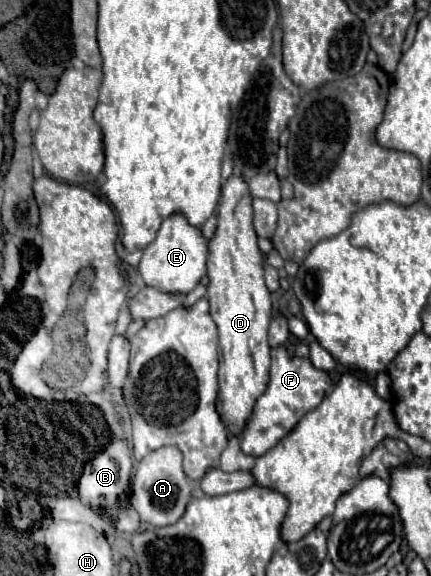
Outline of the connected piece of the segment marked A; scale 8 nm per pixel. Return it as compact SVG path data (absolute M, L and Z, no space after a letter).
M166 445L166 447L152 451L150 455L146 455L138 463L138 469L130 483L130 489L132 489L130 503L138 511L142 521L146 521L154 527L166 527L166 525L176 523L184 515L188 501L192 499L192 489L186 479L184 469L182 469L180 449L176 445Z

